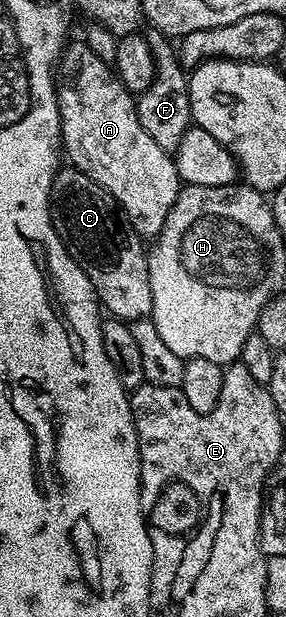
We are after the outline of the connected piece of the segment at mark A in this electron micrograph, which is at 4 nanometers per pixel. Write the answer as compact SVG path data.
M84 41L71 42L63 50L60 62L56 67L56 83L58 86L58 112L62 122L62 146L69 162L77 167L96 185L100 185L122 206L122 212L130 219L130 224L143 240L153 240L164 229L168 221L168 213L178 200L180 180L171 152L160 149L148 133L144 133L144 125L140 125L138 105L135 96L118 79L118 72L113 66L100 57L96 57L93 49Z

